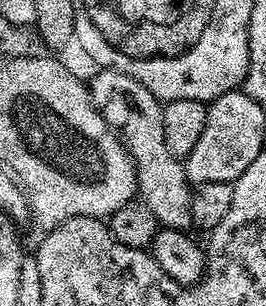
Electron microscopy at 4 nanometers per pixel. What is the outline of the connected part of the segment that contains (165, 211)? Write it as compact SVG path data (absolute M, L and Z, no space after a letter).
M99 68L97 72L98 74L91 81L88 81L90 102L110 125L110 128L118 134L122 146L126 149L126 154L134 162L134 174L138 180L137 196L142 204L148 207L148 211L152 211L152 215L156 215L159 226L168 229L189 230L194 225L192 211L190 210L192 187L186 178L185 164L179 158L174 157L172 151L168 151L168 143L164 143L163 102L154 97L152 91L148 91L148 87L144 87L136 79L132 79L120 71Z

